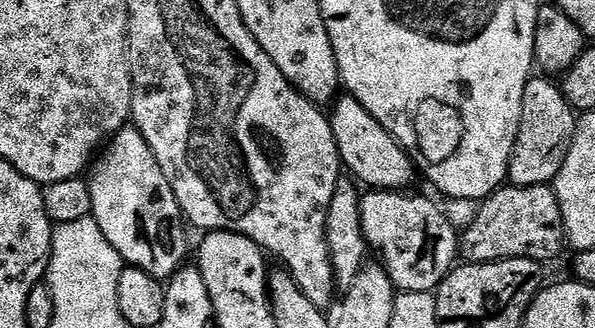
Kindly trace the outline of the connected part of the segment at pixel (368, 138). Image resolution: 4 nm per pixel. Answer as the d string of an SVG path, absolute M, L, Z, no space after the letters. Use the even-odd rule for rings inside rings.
M340 95L330 109L329 119L342 167L360 185L371 190L407 190L412 187L411 183L417 177L415 161L395 141L395 137L389 134L389 130L385 130L385 126L381 126L381 122L377 122L377 118L373 118L373 114L369 114L369 110L365 110L365 106L361 106L361 102L357 102L354 96Z

